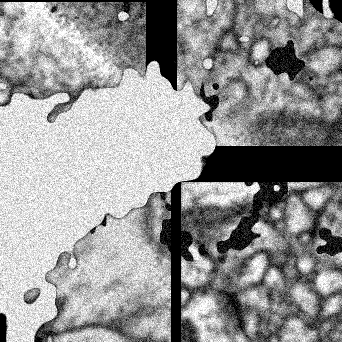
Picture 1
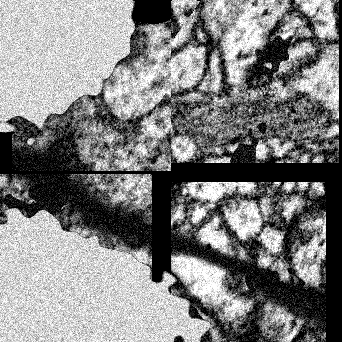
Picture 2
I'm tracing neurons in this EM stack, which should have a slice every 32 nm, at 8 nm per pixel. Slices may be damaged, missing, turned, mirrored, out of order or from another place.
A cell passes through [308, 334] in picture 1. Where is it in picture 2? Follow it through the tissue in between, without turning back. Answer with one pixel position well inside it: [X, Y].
[280, 147]

